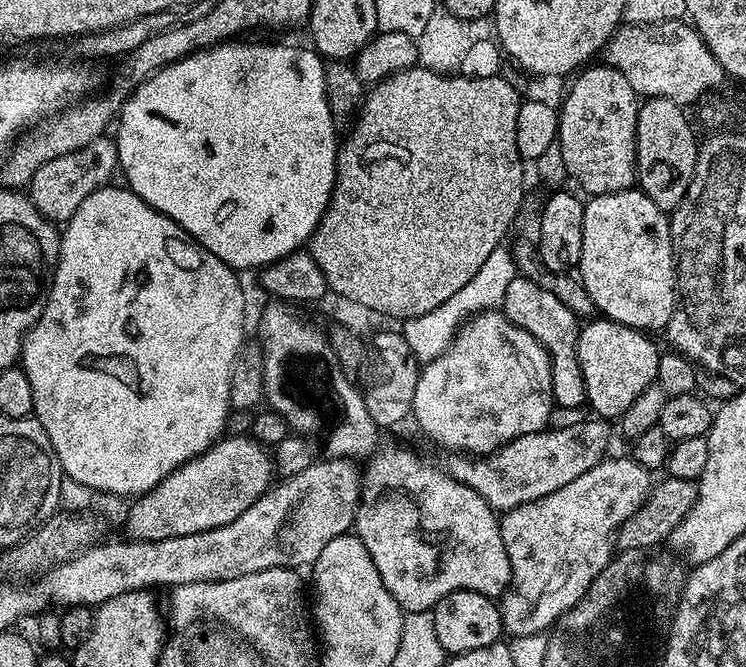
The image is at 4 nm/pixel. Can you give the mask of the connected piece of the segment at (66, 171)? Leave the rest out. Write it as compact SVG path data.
M107 135L99 136L82 150L74 150L70 154L62 154L42 166L34 174L26 192L32 204L40 211L46 220L51 220L57 226L67 224L69 218L94 194L94 190L105 187L112 175L118 172L118 150L115 139Z

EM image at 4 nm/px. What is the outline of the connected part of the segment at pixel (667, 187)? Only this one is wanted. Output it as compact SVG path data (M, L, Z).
M665 96L647 97L636 110L636 184L666 214L686 198L698 158L698 135L684 112L685 105Z

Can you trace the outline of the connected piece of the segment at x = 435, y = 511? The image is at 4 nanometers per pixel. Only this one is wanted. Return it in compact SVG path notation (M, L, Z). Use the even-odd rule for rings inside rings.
M384 448L369 458L368 465L363 465L360 504L356 507L354 534L362 542L362 546L370 550L370 558L374 558L374 566L378 566L378 574L382 574L382 582L386 582L386 590L390 590L394 602L398 602L398 606L405 613L427 612L442 598L446 598L446 594L454 594L458 590L470 590L483 596L500 598L508 591L512 583L510 558L506 554L506 542L502 542L497 513L480 494L470 490L470 486L455 480L443 467L435 468L430 461L423 460L418 453L411 452L408 448Z

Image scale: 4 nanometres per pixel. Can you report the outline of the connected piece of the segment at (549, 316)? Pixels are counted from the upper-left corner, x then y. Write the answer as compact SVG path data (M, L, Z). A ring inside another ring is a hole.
M517 274L506 289L502 311L506 319L514 322L526 334L534 334L534 338L546 350L550 358L552 371L552 399L555 407L585 406L588 399L586 382L582 378L582 370L578 366L578 334L581 321L566 306L566 302L558 302L550 290L538 286L528 276Z

